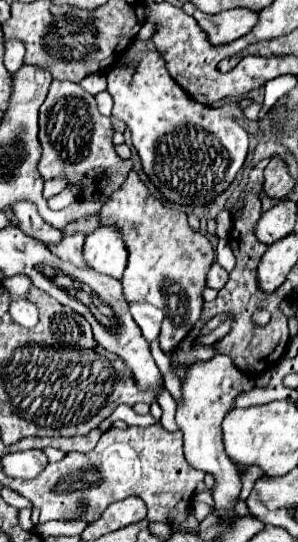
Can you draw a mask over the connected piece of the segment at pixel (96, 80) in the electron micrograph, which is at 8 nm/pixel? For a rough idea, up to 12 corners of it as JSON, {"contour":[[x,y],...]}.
{"contour":[[103,73],[87,75],[81,87],[97,95],[107,91],[107,79]]}

